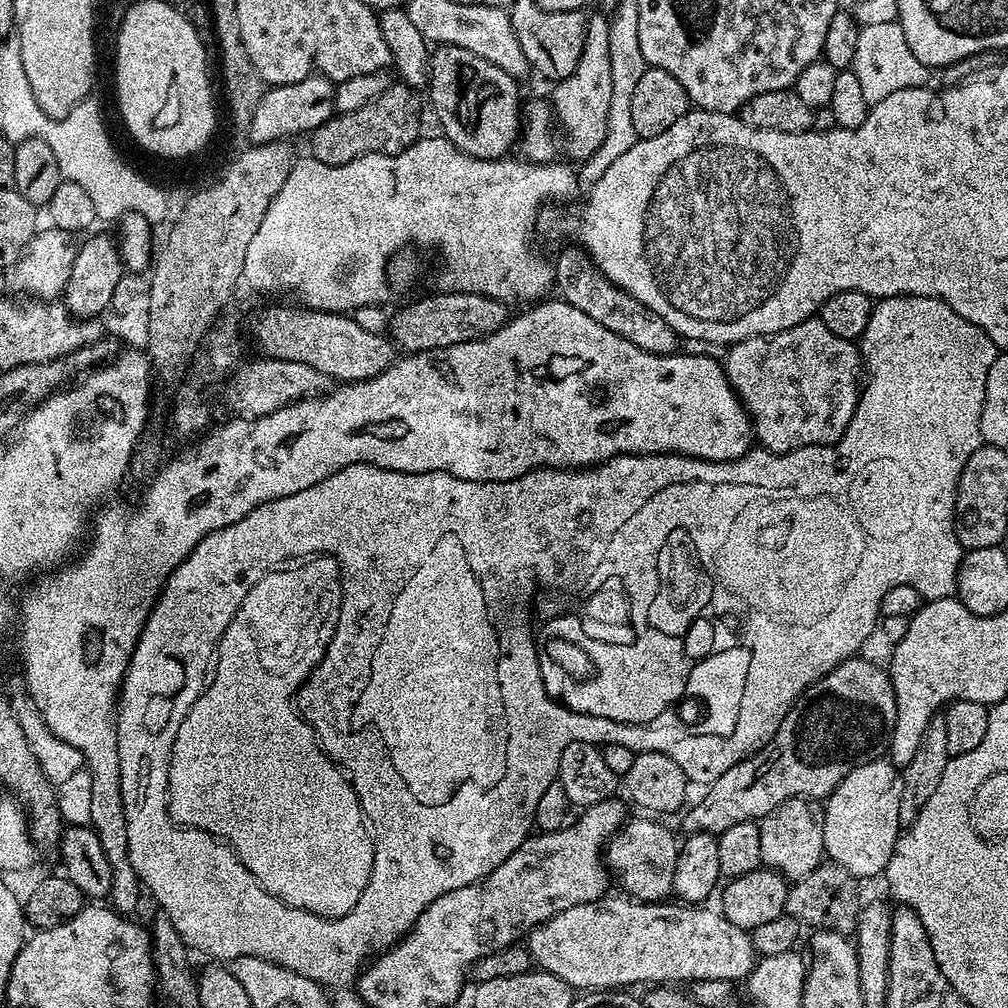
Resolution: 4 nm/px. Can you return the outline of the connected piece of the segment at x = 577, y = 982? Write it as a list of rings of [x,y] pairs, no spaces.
[[[605,895],[603,898],[589,904],[570,906],[566,910],[559,912],[554,918],[547,920],[545,924],[539,924],[537,928],[532,929],[526,937],[526,947],[533,961],[543,971],[562,978],[562,982],[569,984],[573,990],[616,990],[621,986],[632,986],[628,984],[664,986],[669,982],[680,982],[676,980],[685,980],[685,982],[693,980],[727,980],[729,982],[737,982],[736,980],[743,981],[749,976],[752,972],[752,967],[756,965],[758,953],[752,944],[751,935],[745,929],[734,926],[734,922],[730,922],[725,918],[724,913],[719,910],[711,912],[708,906],[685,906],[680,902],[641,902],[635,898],[625,898],[623,895],[620,895],[621,897],[612,895]]]

